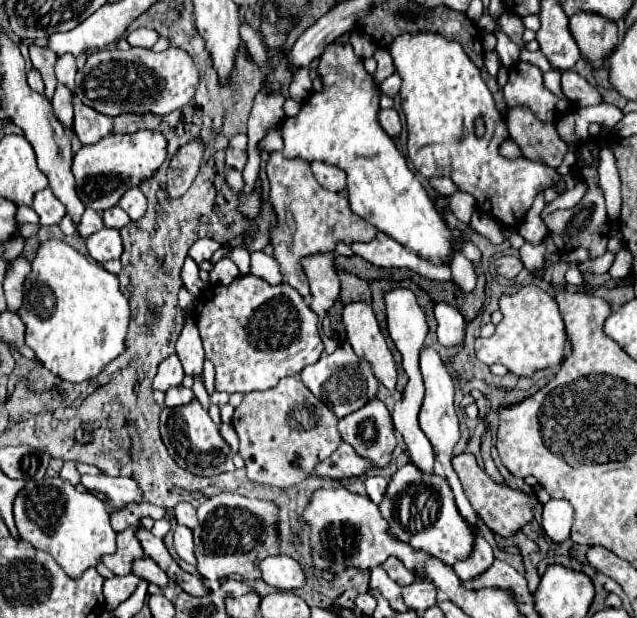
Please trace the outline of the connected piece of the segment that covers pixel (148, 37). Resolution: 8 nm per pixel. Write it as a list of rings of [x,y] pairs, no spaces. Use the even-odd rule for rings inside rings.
[[[140,27],[140,29],[134,29],[128,33],[126,41],[132,45],[132,47],[152,47],[156,41],[158,41],[158,33],[154,29],[146,29],[146,27]]]

